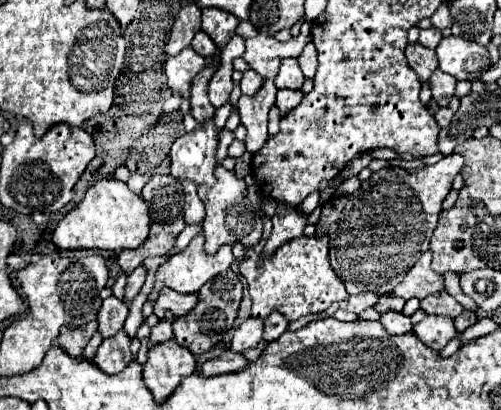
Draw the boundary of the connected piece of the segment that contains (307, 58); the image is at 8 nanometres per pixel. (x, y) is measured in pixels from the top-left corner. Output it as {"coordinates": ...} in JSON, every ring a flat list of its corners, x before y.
{"coordinates":[[308,42,306,48,302,50,302,54,298,56,298,64,300,64,300,68,302,68,302,72,304,72,306,78,314,78,314,74,316,74,316,66,318,66,316,54,318,54,318,52,316,52,314,44]]}

